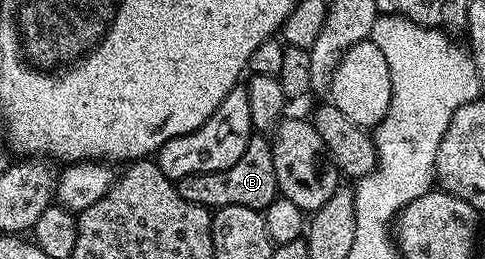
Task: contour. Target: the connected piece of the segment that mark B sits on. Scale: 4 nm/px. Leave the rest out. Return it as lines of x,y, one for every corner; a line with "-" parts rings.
254,133
247,141
247,149
243,149
243,157
239,157
239,161
231,165
231,169
195,173
176,180
176,184
179,197
183,197
183,201
191,201
200,207
216,209
227,205
247,205
247,209
264,212
271,201
279,198
272,142
264,134

